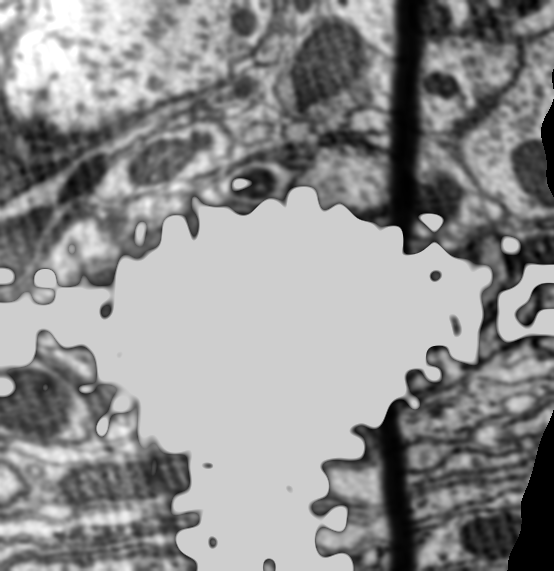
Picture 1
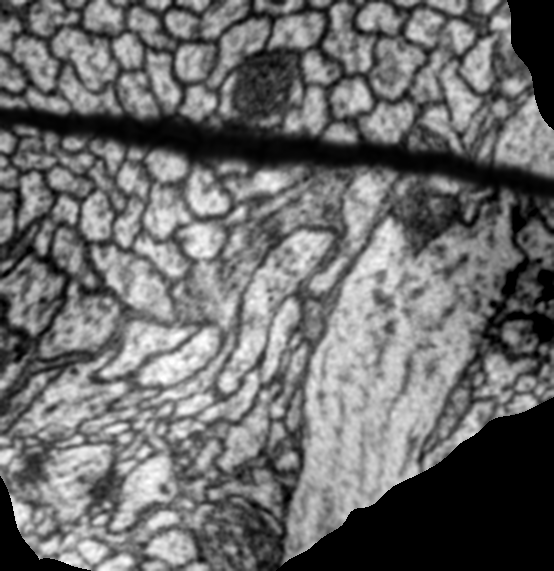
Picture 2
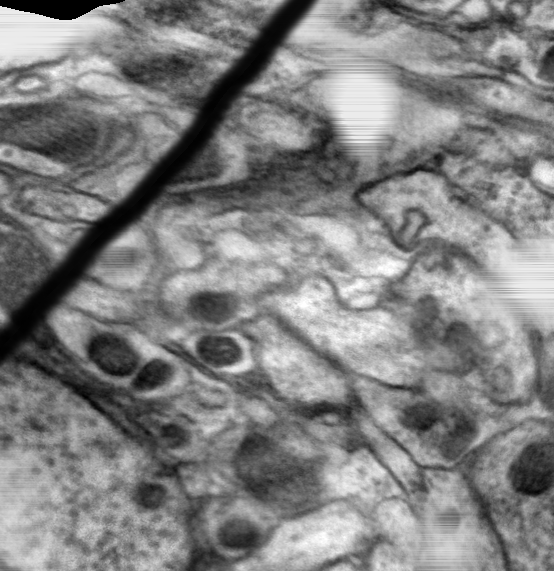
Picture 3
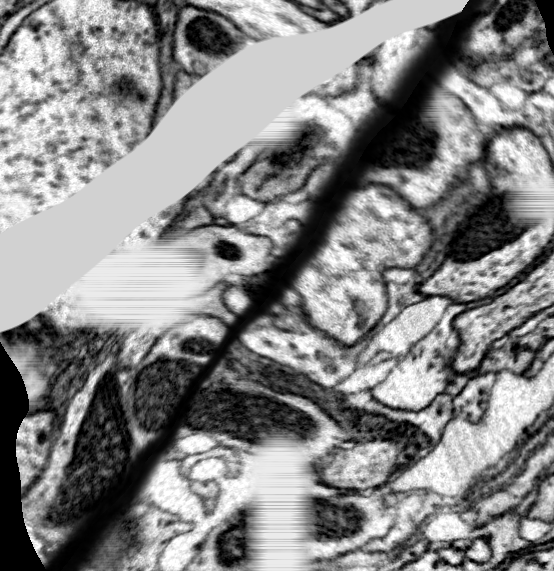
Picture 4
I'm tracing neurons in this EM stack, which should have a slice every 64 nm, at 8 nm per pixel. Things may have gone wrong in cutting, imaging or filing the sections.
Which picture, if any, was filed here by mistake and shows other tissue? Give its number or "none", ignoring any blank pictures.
2

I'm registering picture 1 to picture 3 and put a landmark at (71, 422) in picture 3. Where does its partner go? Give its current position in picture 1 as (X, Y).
(140, 80)

